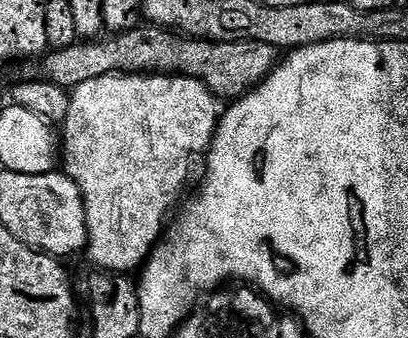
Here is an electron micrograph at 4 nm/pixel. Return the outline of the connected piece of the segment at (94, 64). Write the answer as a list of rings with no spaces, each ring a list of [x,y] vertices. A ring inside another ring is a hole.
[[[145,24],[136,30],[116,36],[102,36],[96,40],[79,40],[71,48],[50,49],[44,55],[43,61],[45,61],[44,81],[54,82],[66,88],[87,84],[87,80],[99,80],[99,76],[107,76],[108,74],[151,74],[156,72],[159,74],[182,74],[185,78],[194,78],[204,82],[214,98],[236,100],[248,94],[250,90],[254,90],[269,75],[279,61],[279,51],[271,44],[259,44],[259,40],[207,42],[204,38],[178,36],[172,30]]]

